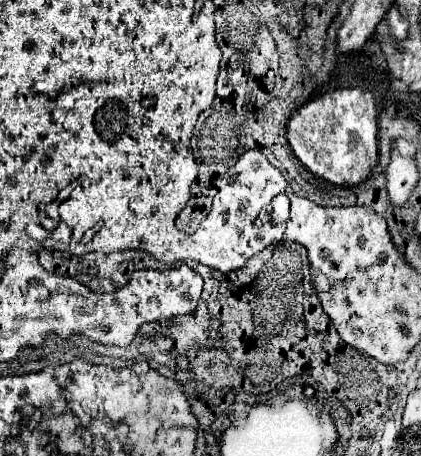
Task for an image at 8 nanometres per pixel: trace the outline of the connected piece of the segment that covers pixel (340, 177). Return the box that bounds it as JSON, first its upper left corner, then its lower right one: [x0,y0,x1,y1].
[287,88,377,186]

